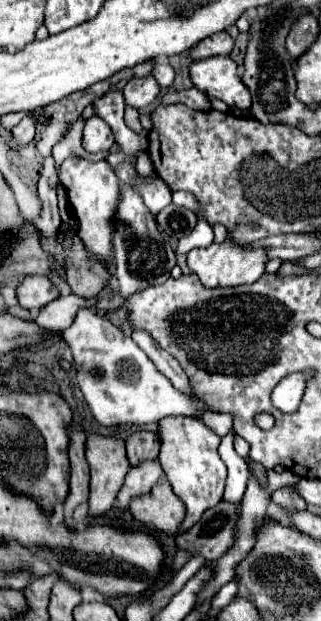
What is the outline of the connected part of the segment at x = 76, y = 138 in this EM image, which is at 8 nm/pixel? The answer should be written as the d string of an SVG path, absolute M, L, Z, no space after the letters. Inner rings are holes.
M76 120L76 122L70 126L70 130L68 130L66 138L54 146L52 156L54 156L54 160L56 160L56 172L60 172L60 160L62 160L62 158L66 158L66 156L74 156L75 154L88 161L97 162L106 158L109 154L119 152L120 148L118 148L116 143L113 144L112 148L110 148L108 152L99 152L96 154L86 152L82 147L83 128L84 122L82 122L82 120Z

